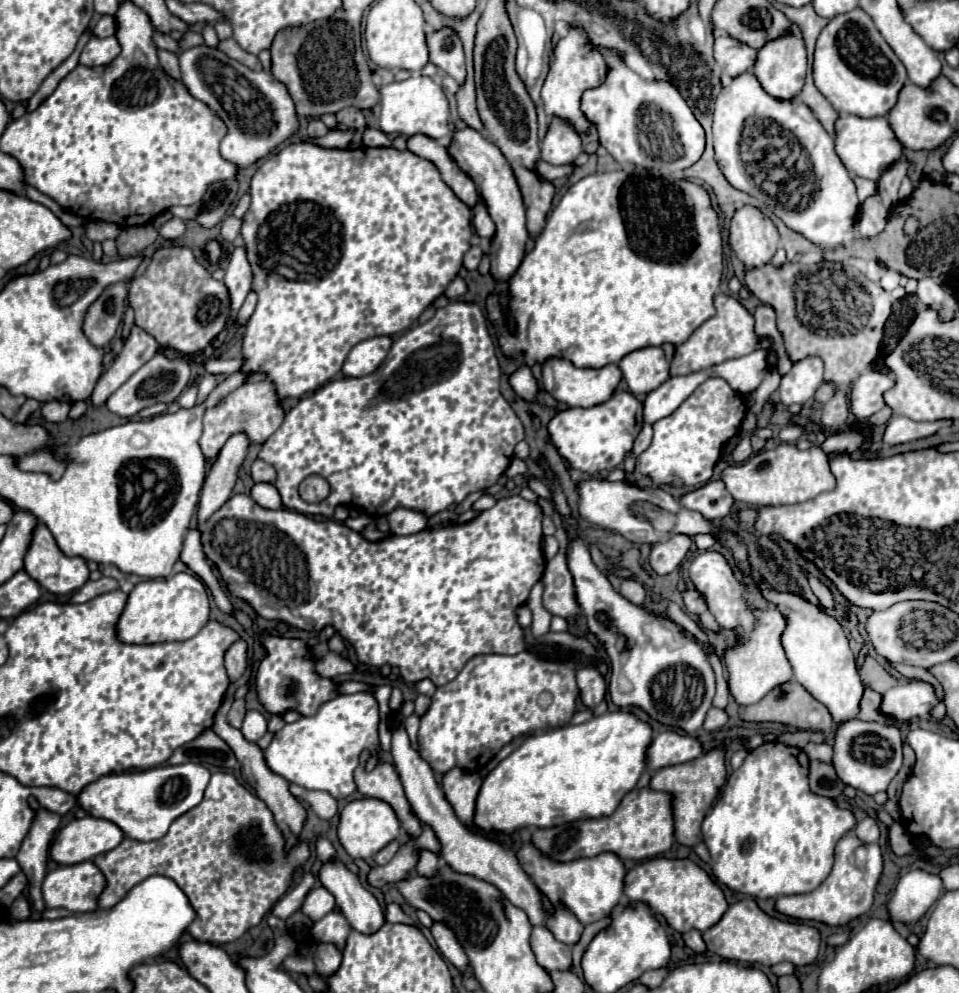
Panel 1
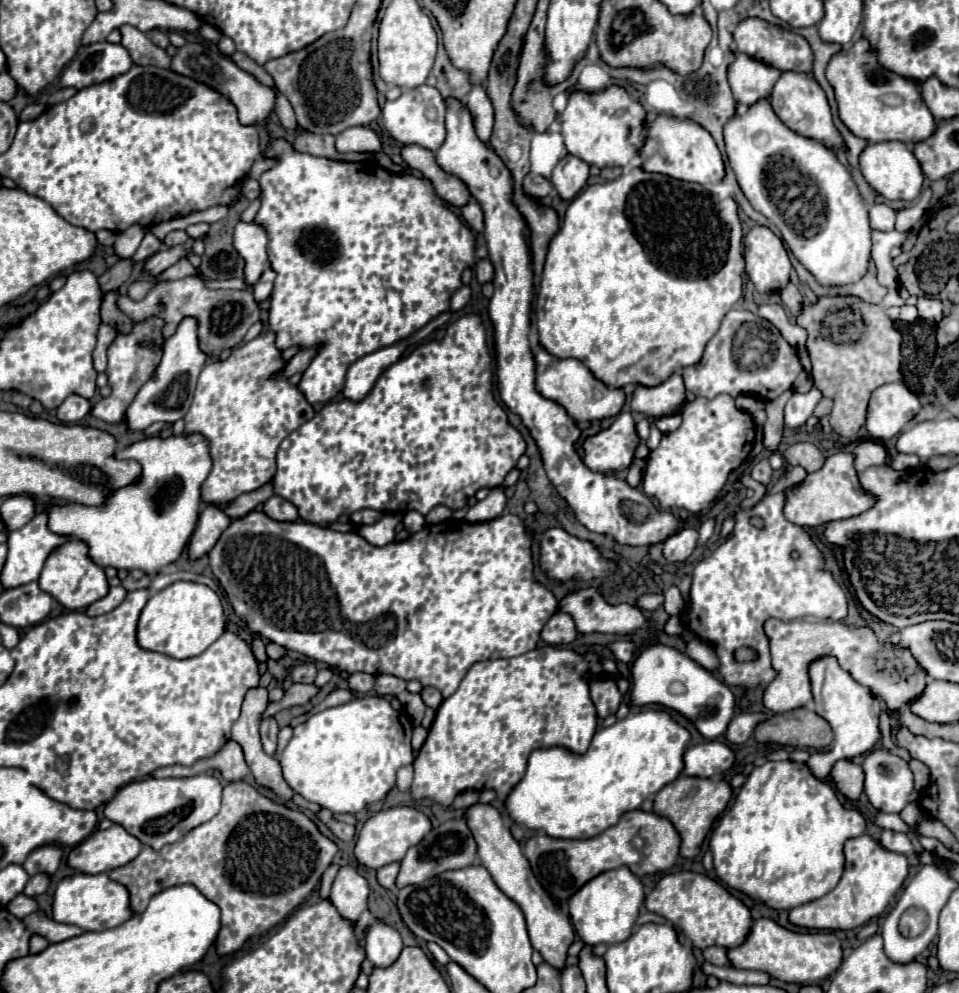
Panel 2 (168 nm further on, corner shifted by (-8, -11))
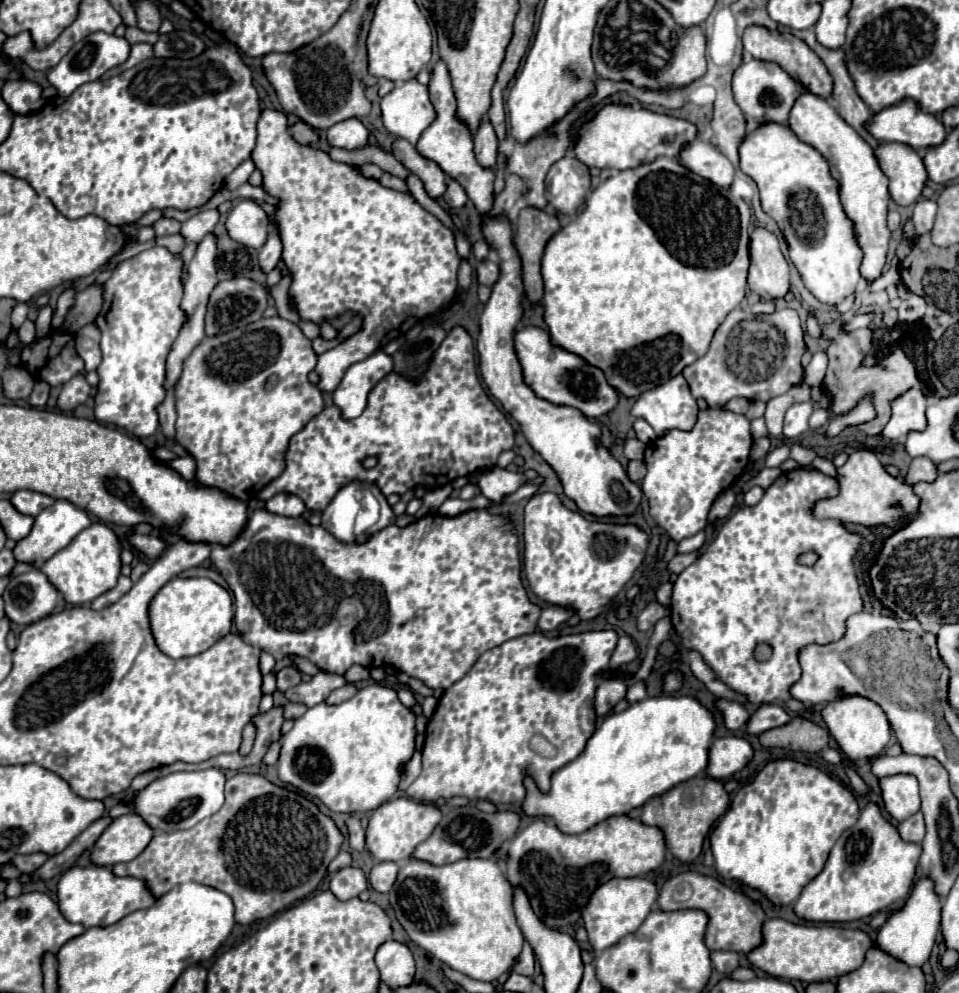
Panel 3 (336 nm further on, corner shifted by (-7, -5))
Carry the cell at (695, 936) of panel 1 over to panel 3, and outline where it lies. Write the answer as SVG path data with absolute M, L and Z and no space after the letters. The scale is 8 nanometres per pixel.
M713 952L711 954L713 966L723 976L731 976L735 968L739 968L739 954L737 952Z

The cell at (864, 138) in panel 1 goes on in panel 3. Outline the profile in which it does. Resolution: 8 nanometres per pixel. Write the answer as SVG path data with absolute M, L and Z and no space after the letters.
M897 142L881 144L875 150L881 170L889 178L889 194L899 206L909 206L917 202L921 190L927 182L927 170L923 166L921 154L911 146L901 146Z

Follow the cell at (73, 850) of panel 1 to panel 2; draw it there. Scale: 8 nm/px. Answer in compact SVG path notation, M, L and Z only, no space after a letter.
M122 826L96 830L68 854L68 866L84 874L100 874L128 864L142 850L142 842Z

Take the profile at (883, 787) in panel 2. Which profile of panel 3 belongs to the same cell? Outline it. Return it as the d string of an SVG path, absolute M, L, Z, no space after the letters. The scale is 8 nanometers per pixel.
M887 776L879 780L881 794L885 802L885 810L897 820L903 822L905 818L919 812L919 786L913 776Z

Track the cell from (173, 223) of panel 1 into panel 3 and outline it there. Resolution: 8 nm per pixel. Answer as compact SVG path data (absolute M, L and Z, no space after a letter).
M159 218L155 224L153 224L153 230L157 236L167 236L167 234L177 234L181 228L181 222L179 220L173 220L173 218Z

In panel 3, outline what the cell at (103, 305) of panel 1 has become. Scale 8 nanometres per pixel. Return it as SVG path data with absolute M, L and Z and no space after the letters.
M95 324L83 326L83 328L75 334L75 350L77 350L77 356L79 356L79 358L83 360L83 364L85 364L85 372L97 370L97 366L101 364L99 338L101 338L101 332L97 330Z

